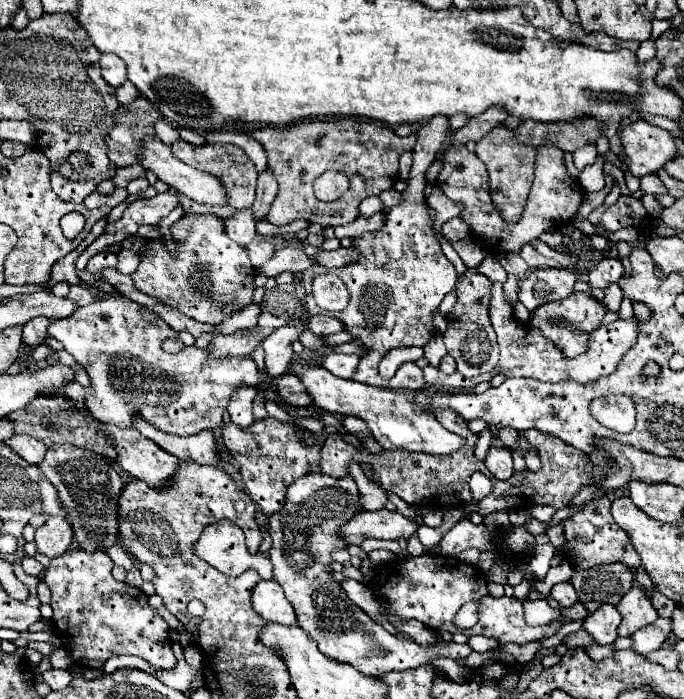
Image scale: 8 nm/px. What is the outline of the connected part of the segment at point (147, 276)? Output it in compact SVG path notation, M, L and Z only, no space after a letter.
M186 214L170 228L170 232L172 236L188 236L188 240L178 244L176 256L164 246L150 242L148 254L140 256L140 266L132 274L138 290L184 312L196 322L206 322L212 326L252 302L254 268L250 264L248 250L224 234L224 222L218 216Z

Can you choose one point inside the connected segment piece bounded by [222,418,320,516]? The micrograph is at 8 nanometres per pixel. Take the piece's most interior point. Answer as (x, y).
(270, 455)

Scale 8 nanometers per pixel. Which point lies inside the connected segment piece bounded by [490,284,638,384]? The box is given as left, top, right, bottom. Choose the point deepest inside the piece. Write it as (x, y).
(523, 352)

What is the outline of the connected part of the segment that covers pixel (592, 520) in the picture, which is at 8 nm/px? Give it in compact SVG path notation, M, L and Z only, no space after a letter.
M600 496L598 500L590 500L584 504L584 508L576 510L568 520L562 522L564 526L564 556L576 570L588 570L592 566L600 564L612 564L612 562L622 562L630 570L636 570L640 566L640 556L636 554L630 536L614 524L614 518L610 514L610 500L606 496Z

